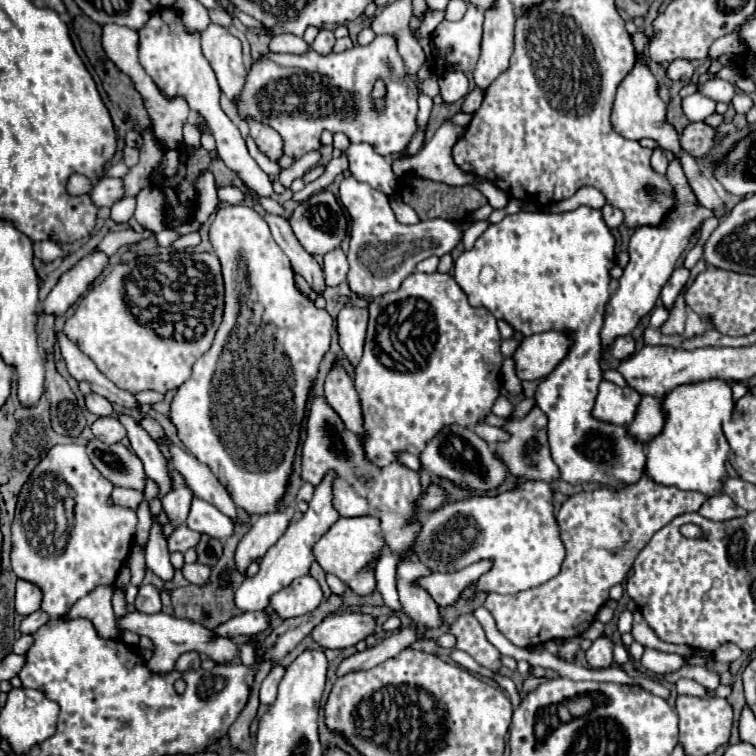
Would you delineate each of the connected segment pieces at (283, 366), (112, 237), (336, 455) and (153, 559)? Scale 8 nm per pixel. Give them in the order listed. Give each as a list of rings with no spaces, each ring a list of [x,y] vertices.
[[[224,205],[216,211],[216,217],[210,225],[210,241],[212,247],[222,263],[222,275],[224,275],[224,285],[226,285],[226,307],[224,307],[224,321],[216,333],[214,345],[210,347],[208,353],[204,353],[192,367],[192,375],[190,379],[180,385],[174,401],[172,401],[172,413],[170,419],[178,429],[178,437],[180,441],[186,445],[186,449],[202,463],[206,463],[212,473],[218,477],[218,481],[228,489],[232,501],[242,507],[246,513],[250,515],[264,515],[270,511],[278,509],[278,501],[282,499],[284,491],[286,491],[286,483],[288,483],[288,475],[292,469],[292,459],[294,459],[294,451],[298,447],[298,431],[300,431],[300,421],[304,417],[304,409],[306,409],[306,399],[310,393],[310,385],[314,383],[314,377],[318,373],[318,365],[324,357],[324,353],[330,349],[330,337],[332,337],[332,327],[334,321],[330,315],[324,315],[324,311],[316,309],[314,303],[304,297],[296,285],[294,285],[294,271],[290,267],[290,261],[286,257],[286,253],[278,247],[278,243],[274,241],[268,223],[264,221],[264,217],[260,213],[254,211],[254,207],[250,205]]]
[[[124,229],[124,231],[114,231],[114,233],[108,233],[102,243],[98,243],[98,247],[94,251],[104,251],[106,255],[114,255],[122,245],[130,245],[130,243],[136,243],[140,239],[146,239],[150,237],[152,233],[150,231],[142,231],[142,233],[136,233],[132,229]]]
[[[314,395],[310,401],[310,409],[308,409],[300,477],[308,481],[310,485],[318,487],[320,481],[328,475],[328,471],[334,471],[336,475],[332,483],[332,505],[340,517],[370,515],[370,517],[380,519],[386,545],[392,555],[398,555],[396,585],[398,585],[398,595],[400,595],[404,613],[410,619],[416,617],[416,621],[420,621],[420,625],[424,627],[438,627],[440,625],[438,605],[432,601],[432,597],[428,595],[424,587],[416,585],[416,579],[432,573],[414,553],[414,543],[422,529],[422,519],[416,519],[416,503],[422,495],[420,475],[412,473],[410,469],[404,469],[398,463],[390,463],[386,467],[378,467],[370,463],[358,436],[344,427],[342,419],[328,405],[324,397]]]
[[[156,521],[152,525],[150,539],[146,545],[146,567],[150,571],[154,571],[162,581],[170,581],[176,571],[170,563],[170,553],[166,547],[166,539],[160,533],[160,523],[156,523]]]

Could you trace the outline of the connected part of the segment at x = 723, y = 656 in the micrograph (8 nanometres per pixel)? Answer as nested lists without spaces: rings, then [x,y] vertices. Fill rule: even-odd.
[[[728,643],[728,645],[722,645],[722,647],[716,651],[716,661],[732,663],[732,661],[736,661],[740,655],[742,655],[742,649],[740,649],[738,645]]]

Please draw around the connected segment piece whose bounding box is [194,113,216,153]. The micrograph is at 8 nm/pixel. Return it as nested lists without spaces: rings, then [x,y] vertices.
[[[196,113],[194,119],[196,119],[196,127],[198,127],[198,131],[200,131],[200,143],[202,143],[202,147],[214,153],[216,145],[214,145],[214,141],[212,141],[212,135],[208,133],[208,127],[206,127],[206,123],[204,123],[204,117],[202,117],[200,113]]]

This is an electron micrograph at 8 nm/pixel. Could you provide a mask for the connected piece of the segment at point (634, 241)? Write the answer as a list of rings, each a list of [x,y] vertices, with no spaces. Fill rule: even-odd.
[[[676,159],[670,161],[666,177],[670,179],[670,183],[674,185],[674,191],[676,191],[676,209],[664,219],[664,223],[660,227],[640,227],[634,231],[634,235],[630,239],[630,249],[628,249],[630,251],[630,263],[624,267],[624,273],[620,277],[620,287],[610,297],[610,301],[608,301],[610,309],[606,309],[606,315],[604,315],[604,325],[600,331],[604,347],[610,345],[618,335],[632,333],[636,323],[648,311],[652,311],[654,303],[660,297],[662,287],[670,279],[682,251],[686,249],[694,227],[700,225],[704,219],[715,215],[710,209],[700,207],[696,197],[692,197],[692,189],[688,189],[688,181],[686,181],[682,167]]]

